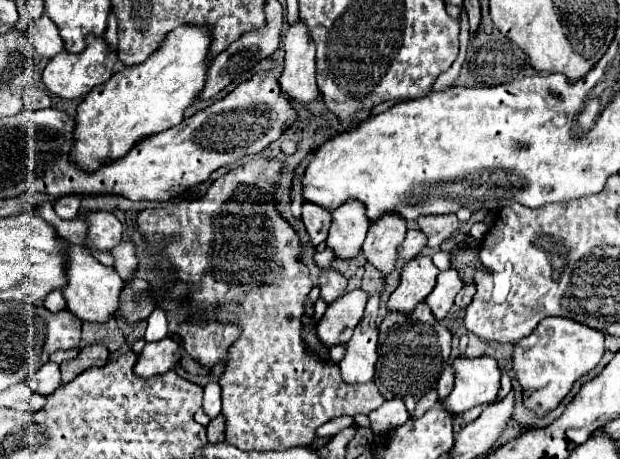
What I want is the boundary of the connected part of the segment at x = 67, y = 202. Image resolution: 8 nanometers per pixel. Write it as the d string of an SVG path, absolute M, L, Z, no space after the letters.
M61 196L53 202L53 208L59 218L73 220L79 212L79 196Z

